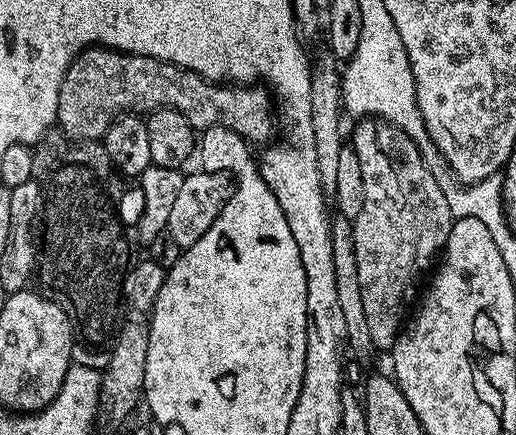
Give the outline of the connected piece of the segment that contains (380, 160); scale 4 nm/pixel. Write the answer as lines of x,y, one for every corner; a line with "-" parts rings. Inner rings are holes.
364,118
357,124
360,125
352,136
350,147
356,153
362,170
364,201
362,214
358,214
358,218
352,221
354,255
358,266
363,309
366,310
373,346
376,350
391,350
396,339
400,337
402,325
417,299
418,289
426,273
444,251
444,243
448,240
454,217
446,202
446,194
438,186
434,174
426,166
414,141
404,131
379,118

